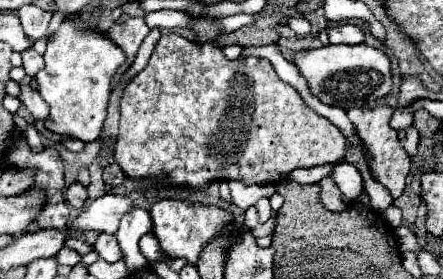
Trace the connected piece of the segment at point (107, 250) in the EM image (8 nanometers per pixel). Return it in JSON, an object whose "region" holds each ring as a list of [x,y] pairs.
{"region":[[[100,234],[96,244],[94,244],[94,250],[108,262],[118,262],[120,260],[120,252],[118,252],[118,242],[116,242],[116,236],[114,234]]]}

